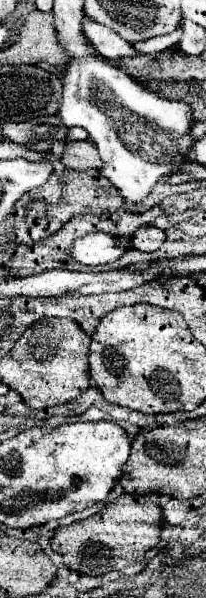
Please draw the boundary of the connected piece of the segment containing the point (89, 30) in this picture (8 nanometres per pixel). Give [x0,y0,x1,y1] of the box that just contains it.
[84,18,140,60]

